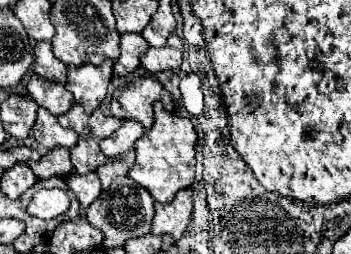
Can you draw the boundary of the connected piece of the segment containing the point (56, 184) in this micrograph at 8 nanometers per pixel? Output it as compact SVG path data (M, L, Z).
M52 176L52 178L48 178L48 180L38 180L38 182L34 184L34 188L36 188L36 190L42 190L42 188L62 188L62 190L68 192L68 186L66 186L64 178L60 178L60 176Z

